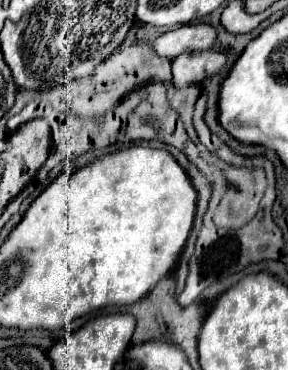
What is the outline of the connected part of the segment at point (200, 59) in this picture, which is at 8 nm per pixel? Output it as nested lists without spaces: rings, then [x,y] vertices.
[[[208,49],[200,53],[184,53],[178,55],[172,61],[172,83],[176,87],[188,87],[188,85],[198,85],[206,77],[218,73],[222,65],[226,63],[224,53]]]

